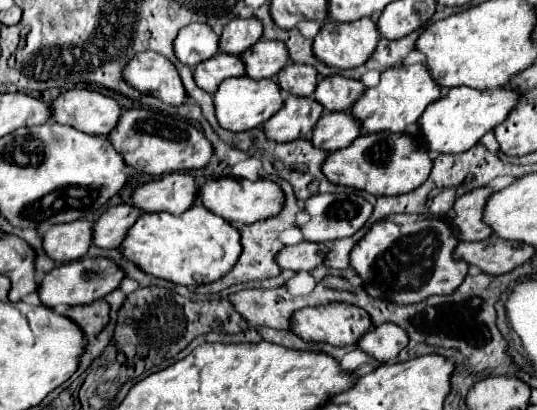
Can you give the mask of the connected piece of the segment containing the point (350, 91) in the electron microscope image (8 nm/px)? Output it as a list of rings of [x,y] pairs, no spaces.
[[[328,76],[322,78],[316,86],[314,98],[326,108],[326,110],[350,110],[352,104],[364,94],[366,86],[360,80],[346,78],[346,76]]]

